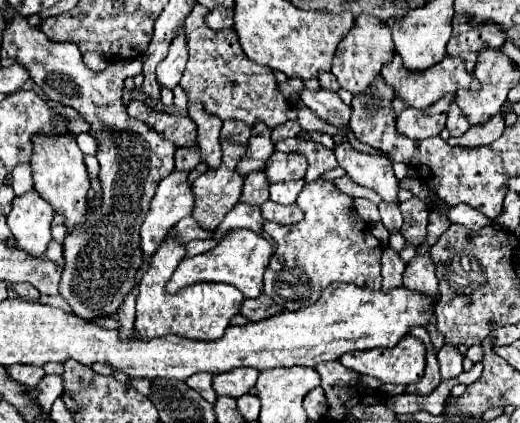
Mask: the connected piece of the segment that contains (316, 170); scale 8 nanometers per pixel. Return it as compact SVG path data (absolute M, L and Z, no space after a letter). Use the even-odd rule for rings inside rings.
M292 137L292 139L280 139L276 143L276 151L296 151L296 153L302 153L310 167L306 171L306 177L304 181L316 181L322 173L338 167L338 161L332 153L332 149L324 147L322 143L316 143L316 141L306 141L306 139L298 139L298 137Z

